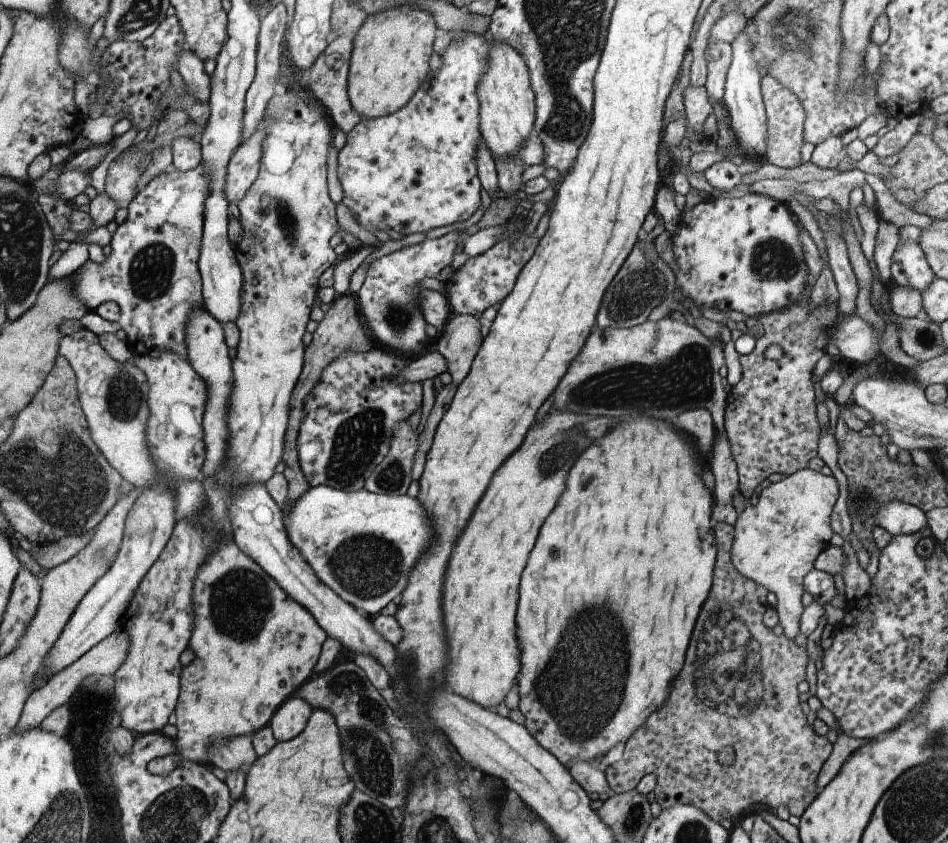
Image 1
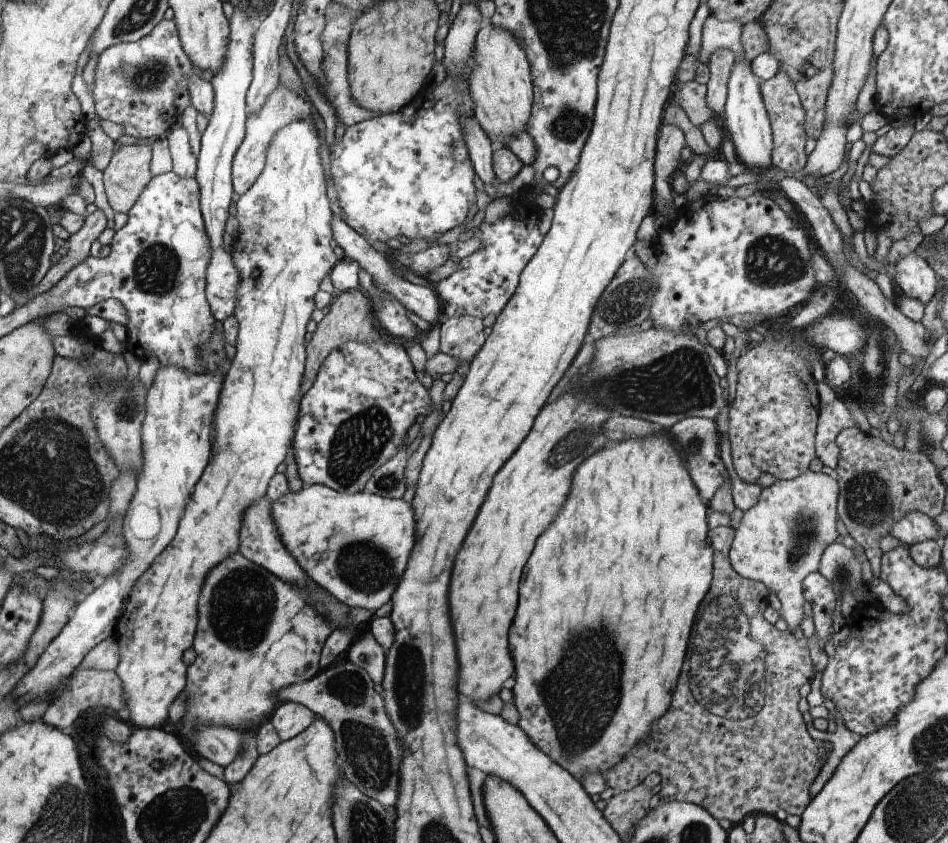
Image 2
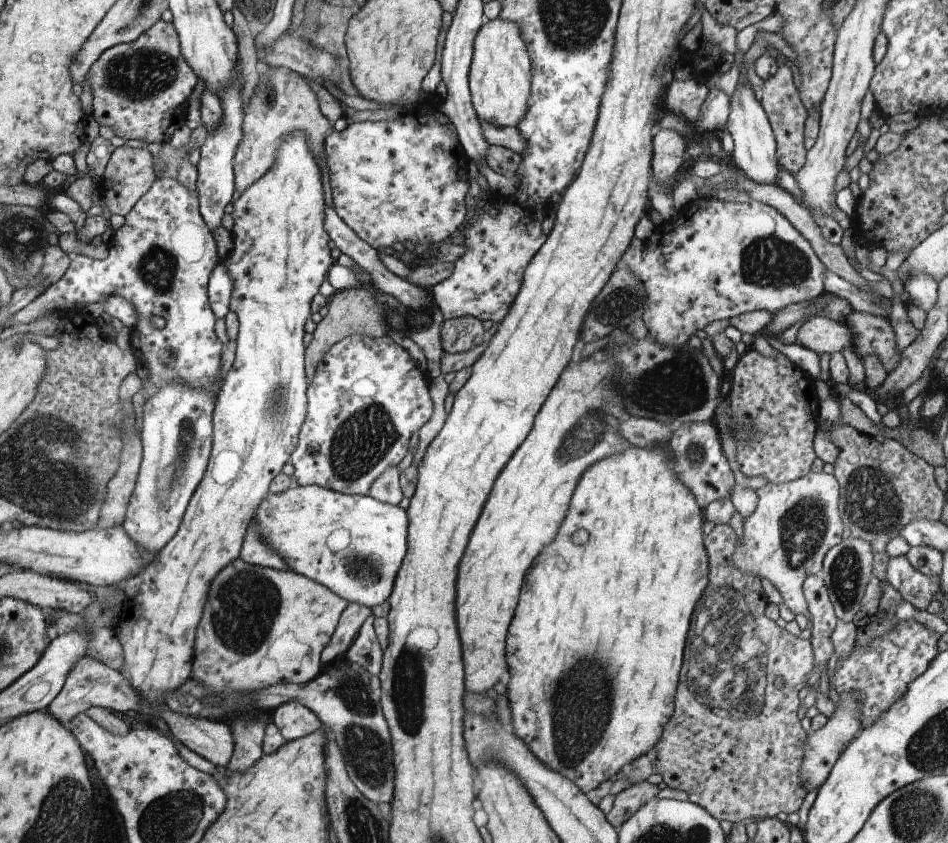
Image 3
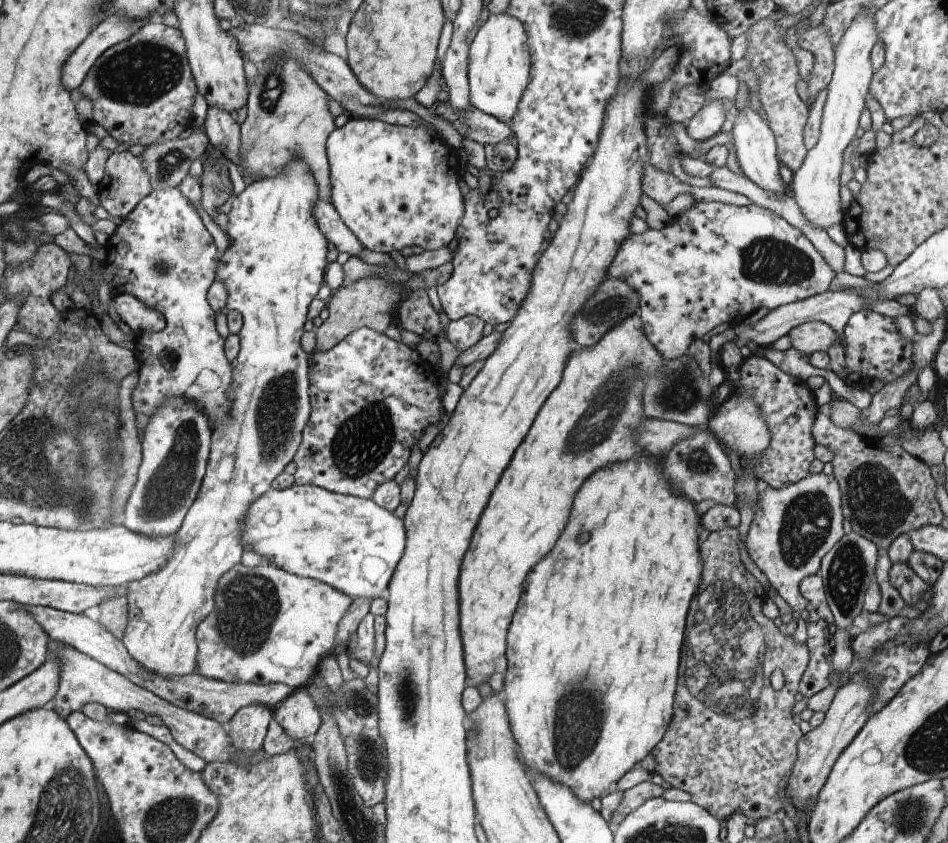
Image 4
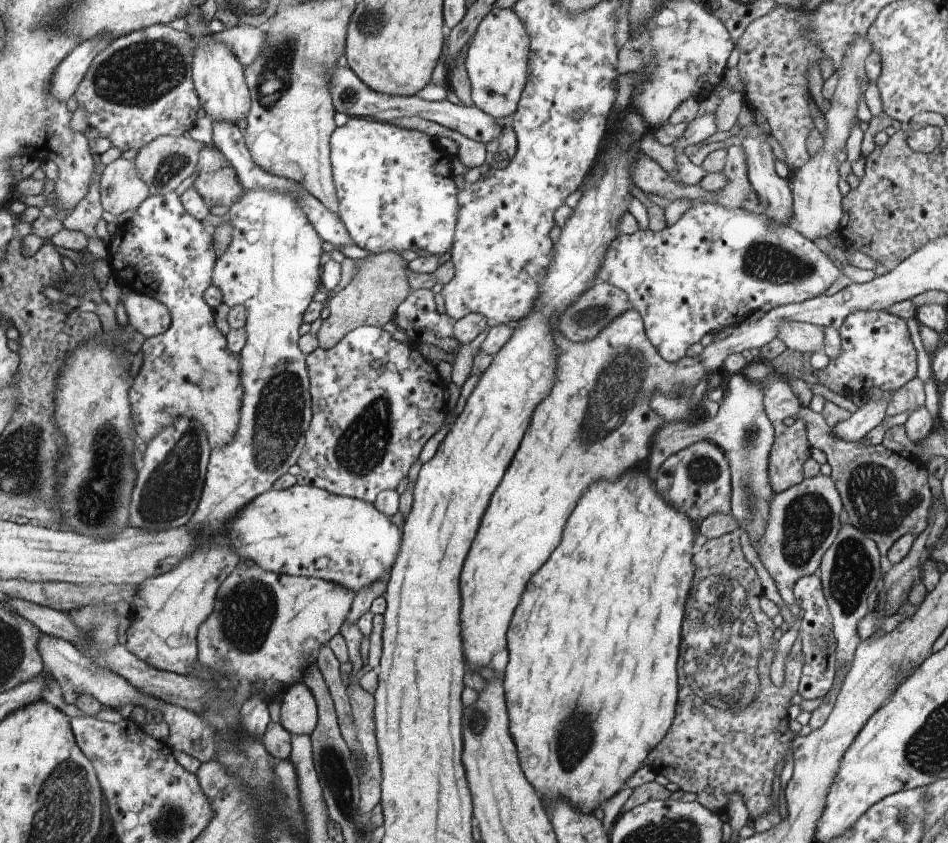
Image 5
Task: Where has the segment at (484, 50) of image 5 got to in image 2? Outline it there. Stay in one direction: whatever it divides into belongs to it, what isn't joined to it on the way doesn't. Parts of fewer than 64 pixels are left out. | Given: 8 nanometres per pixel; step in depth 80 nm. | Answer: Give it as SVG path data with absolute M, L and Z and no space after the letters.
M482 26L475 38L469 91L473 100L473 116L495 144L503 144L517 132L524 131L533 105L531 66L515 36L504 27Z

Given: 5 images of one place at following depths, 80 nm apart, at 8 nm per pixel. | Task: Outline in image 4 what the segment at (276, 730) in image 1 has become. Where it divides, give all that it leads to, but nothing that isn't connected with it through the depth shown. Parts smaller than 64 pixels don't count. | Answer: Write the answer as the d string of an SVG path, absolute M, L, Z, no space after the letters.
M307 685L294 689L275 709L274 719L294 739L311 739L321 728L321 713Z

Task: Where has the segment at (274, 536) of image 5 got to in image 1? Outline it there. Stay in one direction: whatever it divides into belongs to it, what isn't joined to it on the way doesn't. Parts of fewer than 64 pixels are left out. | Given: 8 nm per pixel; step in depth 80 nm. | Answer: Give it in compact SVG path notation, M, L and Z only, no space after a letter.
M318 485L310 487L308 492L303 494L302 497L298 497L287 510L286 513L286 502L285 506L281 507L284 523L288 532L289 538L295 547L298 547L302 556L307 560L308 564L316 572L317 577L325 583L327 587L330 587L333 591L336 591L347 603L358 608L358 610L366 610L366 612L372 618L378 615L379 612L387 605L390 601L396 601L404 592L407 586L410 572L414 570L418 560L421 558L421 554L425 553L426 549L429 549L429 544L433 541L433 523L429 518L429 515L423 509L420 500L418 498L412 498L406 495L379 495L371 493L365 488L356 492L341 491L333 489L326 485Z

